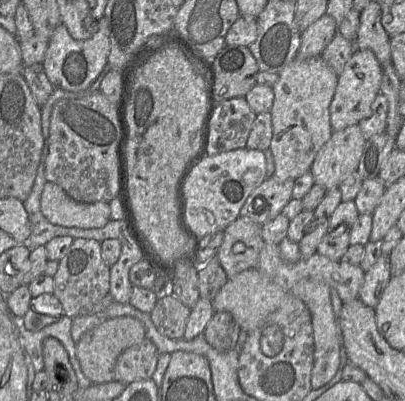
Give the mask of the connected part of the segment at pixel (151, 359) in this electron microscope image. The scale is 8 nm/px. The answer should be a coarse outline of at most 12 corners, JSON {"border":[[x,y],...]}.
{"border":[[148,338],[121,353],[114,380],[152,378],[159,352]]}

